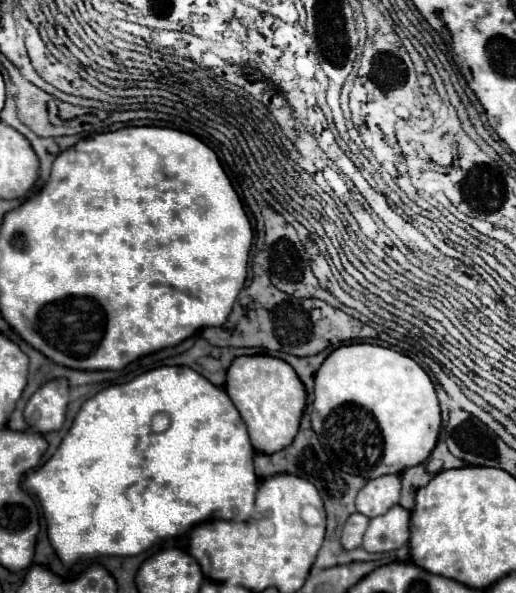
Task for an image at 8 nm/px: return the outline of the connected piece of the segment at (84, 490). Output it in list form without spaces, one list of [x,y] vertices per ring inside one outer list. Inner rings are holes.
[[[162,366],[156,370],[144,372],[126,384],[108,386],[108,388],[100,390],[96,396],[88,398],[80,406],[80,412],[76,414],[72,428],[60,442],[54,456],[40,468],[28,472],[24,484],[26,484],[28,492],[34,494],[42,504],[42,512],[44,512],[44,518],[48,524],[48,540],[50,540],[54,552],[58,554],[58,558],[64,566],[72,566],[80,560],[92,560],[96,556],[138,556],[140,552],[148,550],[152,544],[166,540],[166,538],[178,538],[178,536],[186,534],[188,528],[192,528],[200,522],[206,522],[206,520],[246,522],[250,518],[256,518],[258,512],[254,508],[254,496],[258,490],[258,476],[254,472],[252,460],[254,460],[254,448],[250,444],[246,424],[244,424],[240,412],[234,408],[232,400],[226,396],[226,392],[222,388],[214,386],[210,380],[206,380],[202,374],[194,372],[188,366]],[[156,414],[168,414],[168,418],[170,418],[168,430],[164,430],[160,434],[152,432],[152,418]]]

